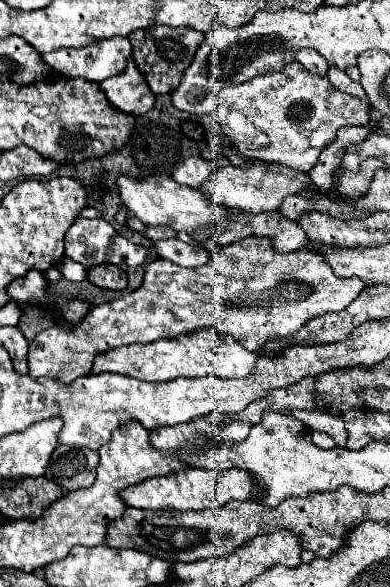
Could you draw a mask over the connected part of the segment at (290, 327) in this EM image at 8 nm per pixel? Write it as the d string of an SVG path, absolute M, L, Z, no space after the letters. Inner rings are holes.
M254 235L214 251L206 265L194 269L180 267L172 261L158 257L152 263L148 263L144 283L136 291L120 299L96 305L86 315L86 319L78 323L72 331L52 325L38 333L30 343L28 371L34 379L48 377L60 383L72 383L74 379L92 373L92 363L96 355L102 355L104 351L132 343L154 343L156 339L168 337L174 339L204 327L212 327L220 335L230 335L248 351L258 351L260 347L264 347L264 343L270 343L272 339L290 339L304 323L308 323L314 317L346 309L364 287L366 285L358 277L338 279L316 249L298 249L294 253L280 255L274 253L270 239Z

